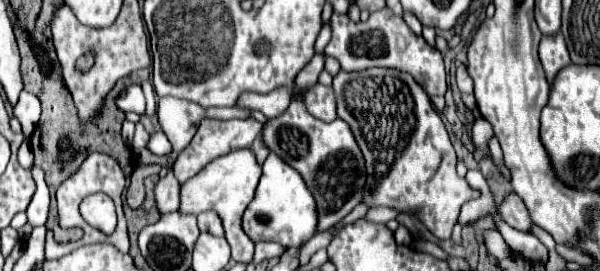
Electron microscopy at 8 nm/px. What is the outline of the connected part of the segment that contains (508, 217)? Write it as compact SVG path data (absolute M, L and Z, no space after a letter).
M511 194L501 206L499 206L499 212L503 216L503 220L507 224L511 224L513 228L521 230L521 232L529 232L531 228L531 218L529 218L529 212L523 204L523 200L517 196L517 194Z

